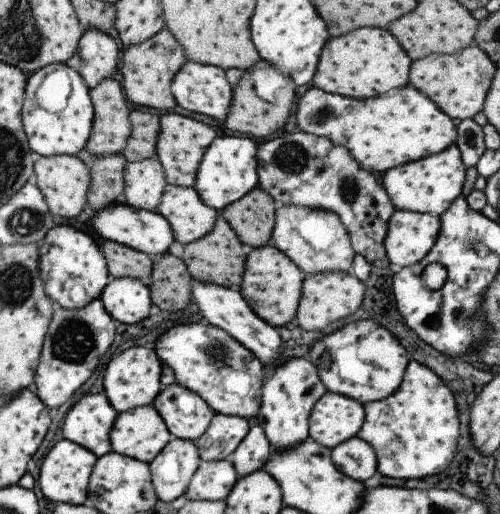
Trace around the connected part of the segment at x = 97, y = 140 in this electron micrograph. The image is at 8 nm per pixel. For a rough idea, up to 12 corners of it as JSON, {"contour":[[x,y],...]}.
{"contour":[[121,86],[89,89],[93,117],[85,149],[118,154],[131,131]]}

